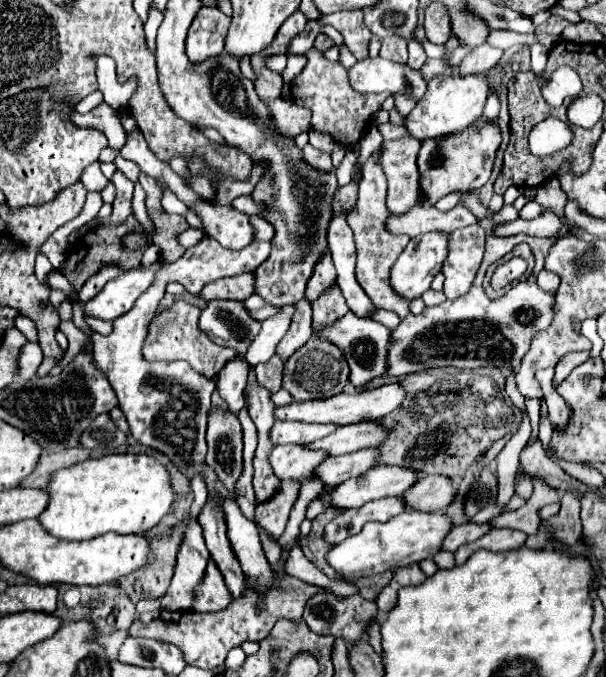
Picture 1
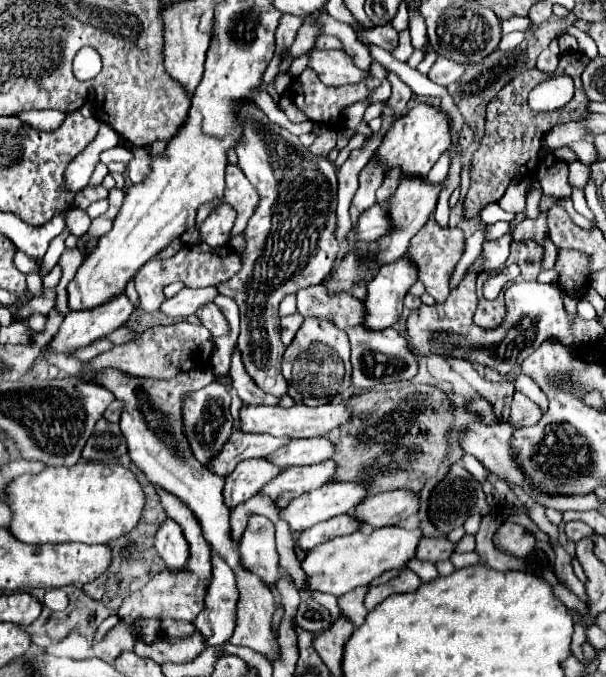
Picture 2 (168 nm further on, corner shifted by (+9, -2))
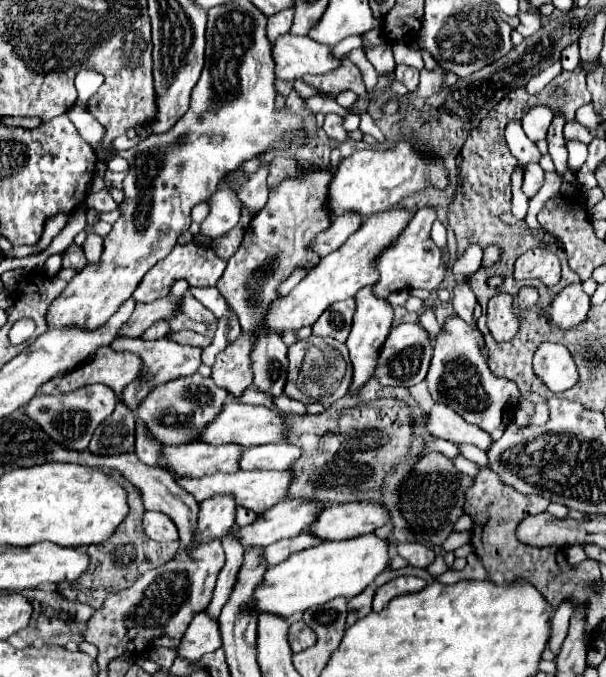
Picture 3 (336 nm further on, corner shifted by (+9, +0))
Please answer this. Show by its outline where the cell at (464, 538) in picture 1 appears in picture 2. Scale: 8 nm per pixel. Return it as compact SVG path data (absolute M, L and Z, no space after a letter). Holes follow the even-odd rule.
M431 537L431 539L421 539L419 541L419 549L417 549L417 559L423 559L423 561L431 561L431 563L437 563L437 561L443 561L443 559L449 559L451 553L453 553L455 545L447 539L447 537Z

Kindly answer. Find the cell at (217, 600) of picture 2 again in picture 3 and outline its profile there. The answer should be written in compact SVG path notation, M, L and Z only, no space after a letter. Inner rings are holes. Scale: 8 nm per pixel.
M207 611L197 613L181 639L179 655L189 661L195 661L205 653L215 651L217 647L221 647L219 623L213 617L209 617Z

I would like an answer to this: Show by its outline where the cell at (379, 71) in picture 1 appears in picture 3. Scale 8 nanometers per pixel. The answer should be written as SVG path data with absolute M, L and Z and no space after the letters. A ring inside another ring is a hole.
M283 35L273 47L275 77L279 79L299 79L303 75L329 73L341 65L343 59L335 57L329 45L317 43L311 37Z

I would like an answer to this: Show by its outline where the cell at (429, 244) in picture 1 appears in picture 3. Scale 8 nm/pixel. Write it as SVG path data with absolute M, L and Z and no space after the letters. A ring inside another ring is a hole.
M363 287L363 291L359 291L355 295L357 299L357 311L353 317L353 329L345 341L349 355L351 355L351 363L353 363L353 385L351 391L359 391L359 387L371 377L371 371L375 367L375 355L379 353L379 347L383 345L383 339L387 339L391 327L393 327L393 307L387 299L377 297L373 293L373 287Z

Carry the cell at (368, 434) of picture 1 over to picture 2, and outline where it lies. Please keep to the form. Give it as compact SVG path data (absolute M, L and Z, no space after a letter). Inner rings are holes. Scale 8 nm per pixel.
M325 437L315 439L291 439L289 445L283 445L283 449L277 449L267 457L275 467L287 469L287 467L299 467L299 465L313 465L319 461L327 461L333 455L335 447Z

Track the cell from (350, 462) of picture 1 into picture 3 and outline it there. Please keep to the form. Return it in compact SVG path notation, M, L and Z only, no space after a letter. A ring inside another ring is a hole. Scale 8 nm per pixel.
M237 471L237 473L209 475L209 477L203 477L203 479L187 479L185 477L183 481L179 481L179 485L185 491L189 491L197 501L203 501L203 499L207 499L211 495L217 495L217 493L231 493L231 495L235 495L235 499L239 499L241 507L247 507L247 509L255 511L257 515L261 515L269 507L283 501L289 493L291 483L293 483L293 473L291 471Z

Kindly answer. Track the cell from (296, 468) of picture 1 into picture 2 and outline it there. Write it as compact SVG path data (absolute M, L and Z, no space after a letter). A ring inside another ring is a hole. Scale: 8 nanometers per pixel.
M251 459L239 463L237 469L225 477L225 487L223 487L225 505L229 509L241 505L243 501L259 493L263 485L267 485L277 473L279 469L265 459Z

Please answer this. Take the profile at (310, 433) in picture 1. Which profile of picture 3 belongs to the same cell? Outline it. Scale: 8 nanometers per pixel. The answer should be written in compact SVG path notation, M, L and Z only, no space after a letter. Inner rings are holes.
M195 441L183 447L165 447L161 465L167 467L171 473L179 473L185 477L205 477L219 471L231 473L239 471L243 449L245 447L237 443L211 445Z

